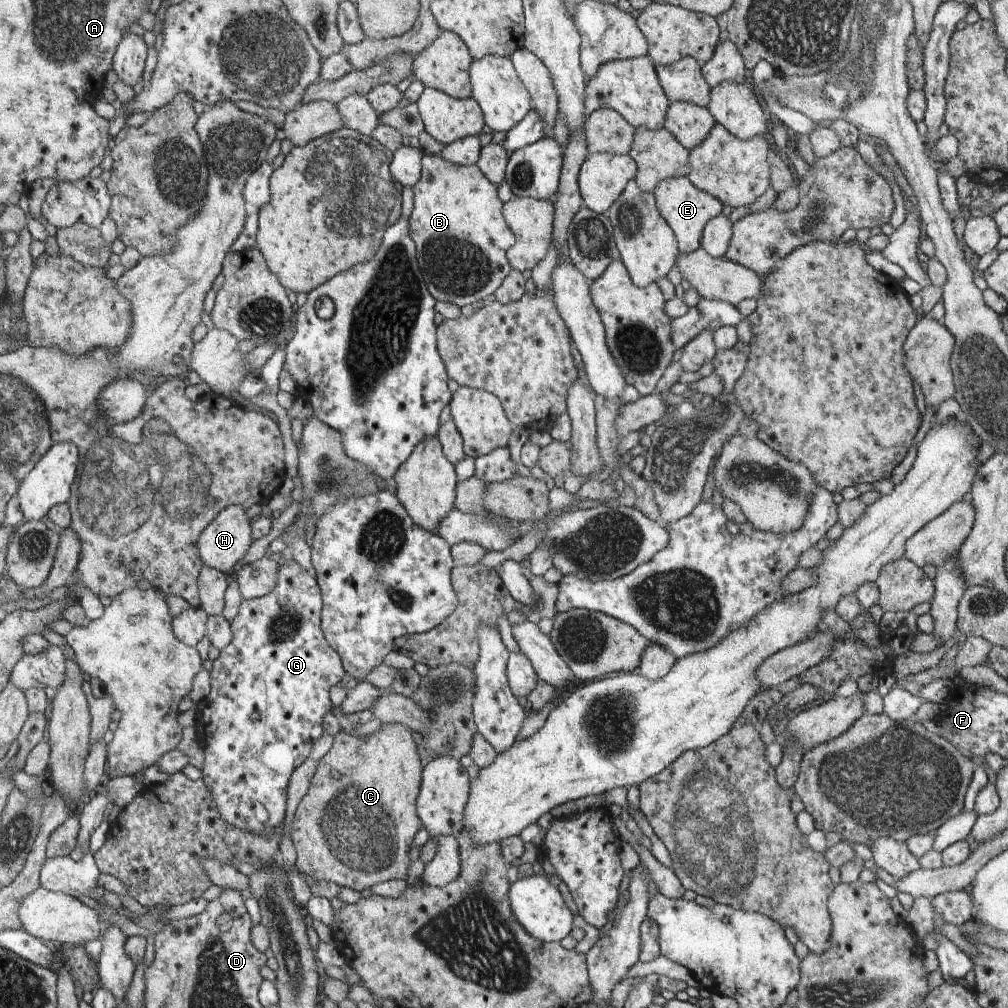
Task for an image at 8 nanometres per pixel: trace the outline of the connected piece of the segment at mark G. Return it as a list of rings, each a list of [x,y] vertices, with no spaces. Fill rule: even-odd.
[[[293,559],[286,564],[278,565],[278,579],[271,592],[259,598],[242,599],[235,618],[229,623],[232,632],[231,640],[225,648],[219,651],[218,657],[212,661],[212,667],[208,671],[210,690],[199,704],[199,716],[197,718],[199,724],[197,727],[198,742],[203,753],[202,767],[200,768],[202,773],[201,780],[209,788],[214,802],[217,803],[221,818],[231,823],[233,828],[239,827],[239,830],[248,830],[252,835],[269,839],[272,836],[271,831],[277,829],[279,824],[283,822],[285,794],[287,794],[289,777],[293,770],[309,756],[313,742],[321,736],[319,720],[325,716],[326,712],[331,710],[329,688],[343,678],[344,666],[342,662],[339,662],[340,656],[335,654],[335,650],[326,641],[326,637],[322,633],[321,610],[321,591],[318,589],[318,583],[314,575],[301,568]]]

